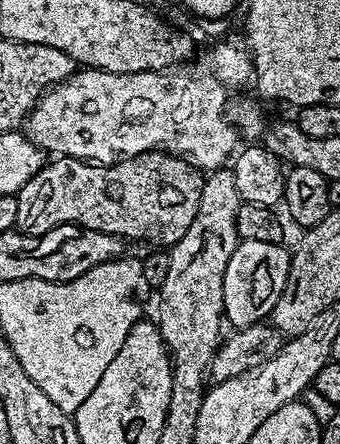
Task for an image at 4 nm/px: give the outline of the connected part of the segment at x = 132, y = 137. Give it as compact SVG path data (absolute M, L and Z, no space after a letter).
M241 40L238 41L218 41L207 53L199 52L189 63L173 69L109 73L106 69L79 68L67 81L47 89L35 103L24 122L26 138L47 154L74 157L87 163L113 163L124 157L146 153L149 149L160 149L183 157L203 171L223 168L239 148L240 134L228 116L226 85L222 81L235 81L242 85L252 77L250 50Z

